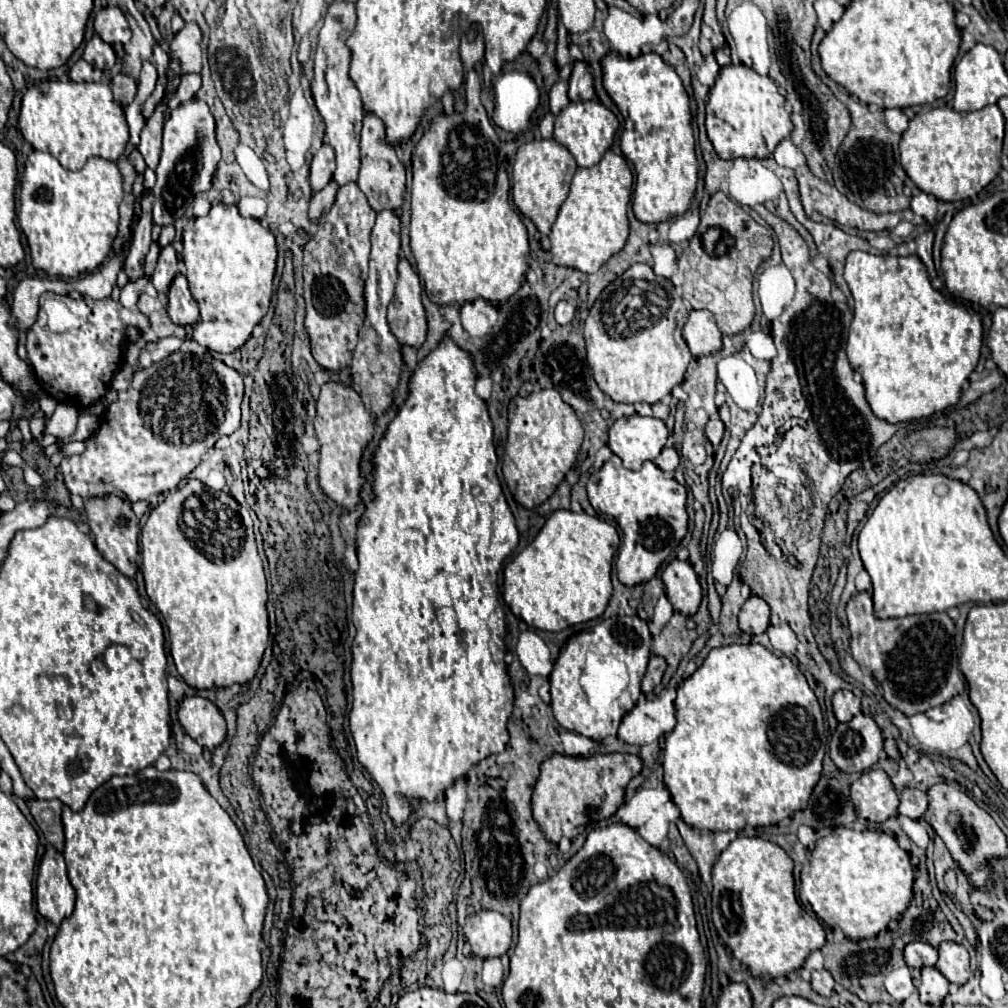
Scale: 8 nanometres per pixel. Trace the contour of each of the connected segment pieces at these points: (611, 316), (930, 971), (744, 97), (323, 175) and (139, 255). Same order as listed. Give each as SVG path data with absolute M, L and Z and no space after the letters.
M633 264L623 276L611 282L597 302L593 304L587 320L585 320L585 342L587 342L587 362L593 368L595 382L599 388L615 402L661 402L671 390L683 382L683 374L691 362L691 352L681 336L689 312L675 292L673 284L667 278L655 276L651 266Z
M921 968L919 994L923 1004L939 1006L949 994L949 980L937 968Z
M725 66L719 72L707 102L707 136L723 160L733 158L771 158L777 144L789 138L793 124L785 112L785 98L769 76L761 76L747 66Z
M323 144L321 150L313 156L309 174L309 182L315 192L325 188L325 184L333 178L333 168L335 168L335 152L333 148L329 148L329 144Z
M147 192L143 198L143 216L133 228L133 242L131 242L131 248L125 258L125 266L123 266L123 270L127 272L131 282L135 282L143 276L143 264L145 264L145 256L147 256L149 244L151 244L151 226L153 226L151 204L153 204L153 194Z

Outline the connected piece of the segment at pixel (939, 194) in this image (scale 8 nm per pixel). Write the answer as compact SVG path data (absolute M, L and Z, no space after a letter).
M948 106L931 108L927 112L919 112L913 120L909 120L909 128L903 132L899 142L901 166L913 184L943 202L957 202L965 198L977 196L1001 170L1001 144L1003 144L1003 128L1005 118L997 106L985 106L975 112L955 112Z

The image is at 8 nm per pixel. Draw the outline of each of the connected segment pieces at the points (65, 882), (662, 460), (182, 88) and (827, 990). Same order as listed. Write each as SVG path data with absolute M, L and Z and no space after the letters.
M47 844L35 882L37 910L57 926L73 912L75 888L69 882L63 854Z
M665 446L661 450L661 454L657 456L655 464L665 472L673 472L679 466L679 452L675 448L671 448L671 446Z
M187 74L187 76L183 76L183 80L181 80L181 84L177 88L177 94L168 102L166 120L169 119L169 114L180 104L191 100L199 88L201 88L201 76L199 74Z
M815 970L813 974L811 974L811 986L813 986L813 990L817 992L817 994L821 994L821 996L831 996L833 994L833 986L835 986L835 980L833 980L833 976L827 972L827 970Z

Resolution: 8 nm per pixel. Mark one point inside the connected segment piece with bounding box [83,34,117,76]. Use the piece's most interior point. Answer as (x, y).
(97, 52)

